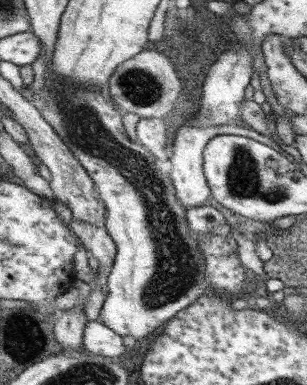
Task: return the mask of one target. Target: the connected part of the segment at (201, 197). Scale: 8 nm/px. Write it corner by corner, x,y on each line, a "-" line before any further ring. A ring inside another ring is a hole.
224,124
224,126
208,126
208,128
196,128
190,126
180,126
174,134
172,150
167,154
171,169
168,172
171,182
174,184
175,196
179,200
180,206
184,209
198,208
208,202
211,196
210,188
207,186
206,176
203,174
203,149
213,136
220,134
239,135
246,138
257,139
267,146
276,146
276,150
281,150
278,145
268,136
264,136
255,130
238,127
235,124

